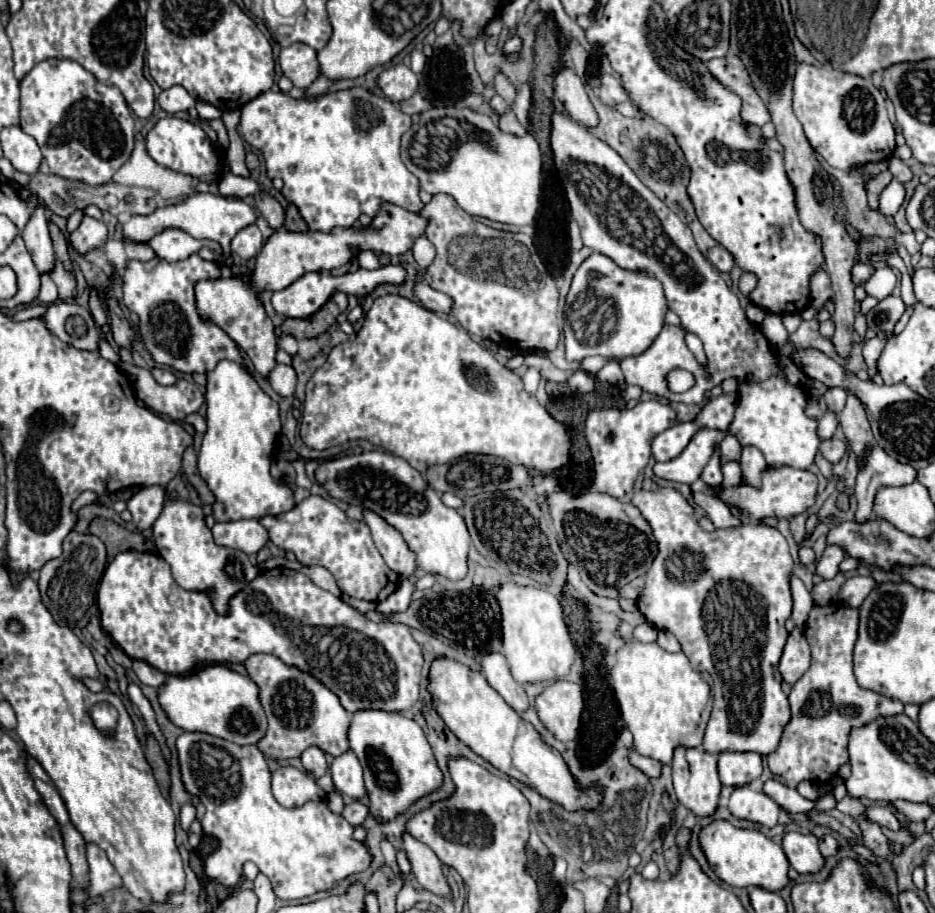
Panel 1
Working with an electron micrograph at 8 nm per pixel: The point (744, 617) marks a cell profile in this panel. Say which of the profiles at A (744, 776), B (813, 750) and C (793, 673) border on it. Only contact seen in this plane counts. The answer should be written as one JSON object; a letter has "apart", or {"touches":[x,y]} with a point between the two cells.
{"A":{"touches":[741,751]},"B":{"touches":[786,724]},"C":{"touches":[779,661]}}

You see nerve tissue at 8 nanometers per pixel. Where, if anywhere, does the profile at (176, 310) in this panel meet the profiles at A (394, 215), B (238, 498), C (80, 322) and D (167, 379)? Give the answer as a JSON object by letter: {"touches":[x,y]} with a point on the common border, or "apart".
{"A":{"touches":[207,319]},"B":{"touches":[225,359]},"C":"apart","D":{"touches":[169,367]}}

